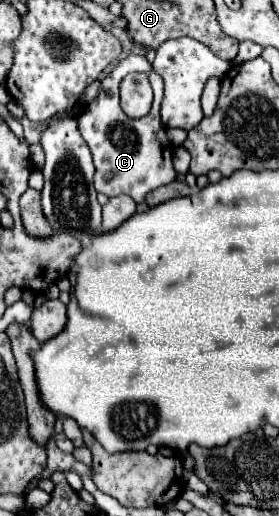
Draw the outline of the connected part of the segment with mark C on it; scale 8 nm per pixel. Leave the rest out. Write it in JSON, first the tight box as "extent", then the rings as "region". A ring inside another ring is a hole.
{"extent":[78,56,176,202],"region":[[[128,56],[124,58],[110,76],[102,80],[102,92],[94,102],[90,102],[84,112],[78,116],[78,130],[82,138],[86,140],[94,166],[94,186],[98,192],[112,196],[128,194],[134,202],[144,202],[146,194],[150,190],[156,190],[164,184],[170,184],[176,178],[174,166],[172,166],[172,142],[166,136],[166,130],[160,122],[160,102],[164,98],[164,80],[158,72],[152,70],[152,64],[144,56]],[[130,72],[142,72],[148,76],[150,86],[154,90],[154,102],[148,116],[132,120],[128,118],[120,108],[120,82]]]}

